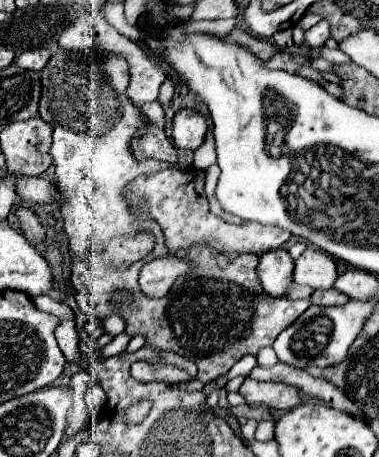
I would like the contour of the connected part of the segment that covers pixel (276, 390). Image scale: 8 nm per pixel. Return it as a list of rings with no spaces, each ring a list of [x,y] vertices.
[[[244,379],[240,395],[248,405],[266,405],[270,409],[294,409],[302,403],[300,391],[284,383],[264,383],[254,379]]]

